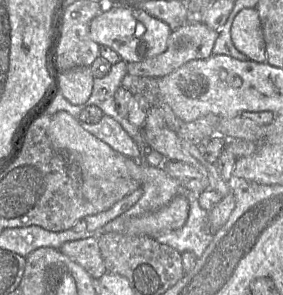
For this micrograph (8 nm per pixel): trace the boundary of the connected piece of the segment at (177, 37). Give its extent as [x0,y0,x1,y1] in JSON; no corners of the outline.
[127,22,218,77]

